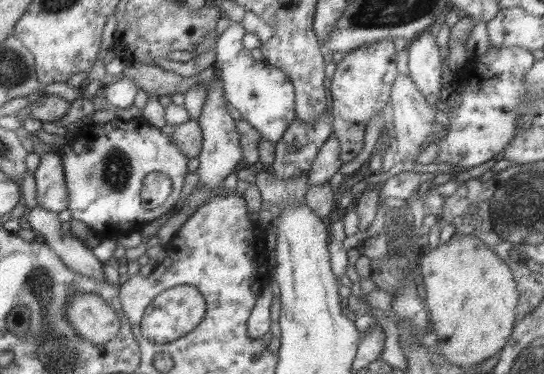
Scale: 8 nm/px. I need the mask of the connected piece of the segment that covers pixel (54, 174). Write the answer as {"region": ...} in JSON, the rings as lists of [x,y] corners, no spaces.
{"region":[[[48,150],[40,154],[40,159],[37,170],[32,172],[32,175],[36,178],[36,199],[38,200],[38,205],[56,213],[63,212],[63,210],[68,208],[69,193],[62,158],[59,156],[59,152]]]}

